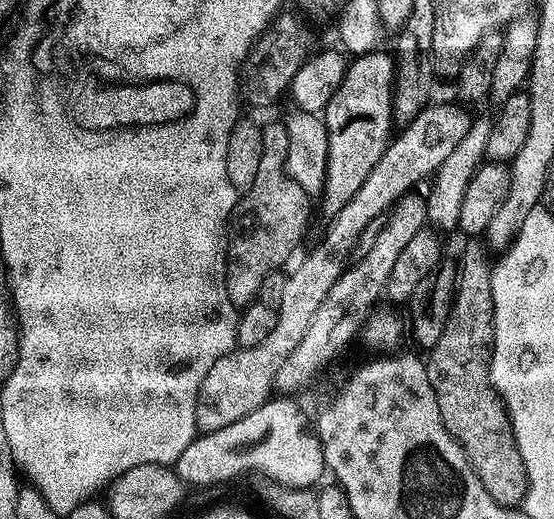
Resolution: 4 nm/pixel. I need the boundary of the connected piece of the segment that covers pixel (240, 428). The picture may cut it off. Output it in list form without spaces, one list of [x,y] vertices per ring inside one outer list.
[[[278,396],[271,397],[236,423],[219,431],[198,434],[175,461],[174,472],[179,481],[204,489],[240,474],[262,472],[286,486],[298,489],[317,486],[327,472],[322,443],[313,432],[308,433],[303,409],[286,398],[289,396]]]

